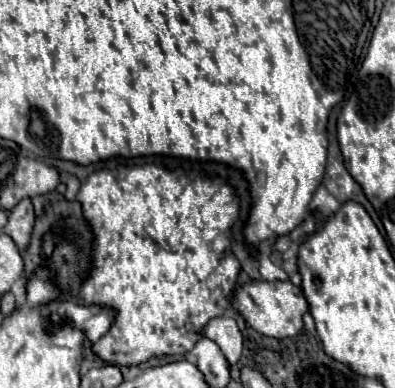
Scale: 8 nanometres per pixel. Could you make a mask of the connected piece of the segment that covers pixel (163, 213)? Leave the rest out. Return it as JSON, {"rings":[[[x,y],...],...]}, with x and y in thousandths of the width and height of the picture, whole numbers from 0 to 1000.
{"rings":[[[357,425],[357,430],[311,430],[311,451],[296,446],[296,441],[276,441],[276,436],[241,441],[205,477],[205,487],[195,497],[195,518],[205,523],[210,559],[225,575],[230,601],[235,601],[230,688],[225,688],[225,698],[220,698],[220,709],[205,729],[205,745],[200,745],[200,760],[205,760],[200,786],[220,786],[220,791],[225,786],[261,786],[261,791],[276,791],[276,796],[291,802],[291,822],[286,822],[281,848],[246,884],[235,884],[235,894],[230,894],[235,910],[251,925],[261,925],[281,941],[296,941],[296,946],[347,946],[347,941],[377,930],[382,920],[478,910],[494,894],[494,884],[514,869],[514,843],[529,832],[529,822],[559,817],[585,791],[585,755],[590,755],[600,709],[610,698],[610,683],[595,668],[595,657],[585,647],[585,621],[575,611],[575,601],[590,585],[590,575],[600,564],[600,549],[605,549],[605,523],[600,523],[600,508],[590,497],[590,487],[559,461],[524,461],[524,456],[509,456],[494,441],[473,446],[473,441],[458,441],[458,436],[453,441],[428,441],[428,436],[413,436],[413,430],[397,430],[397,425]]]}

